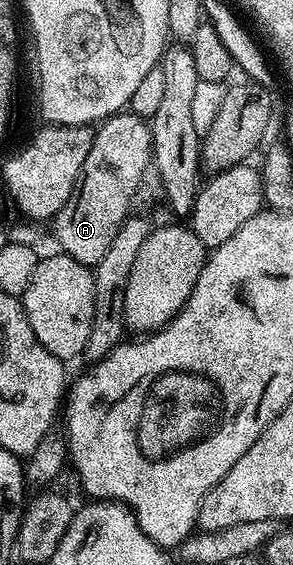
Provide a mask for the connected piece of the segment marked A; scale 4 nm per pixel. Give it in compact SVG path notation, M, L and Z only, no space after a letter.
M129 110L111 115L95 131L93 144L82 165L82 172L75 182L74 192L69 200L58 210L52 225L58 246L64 253L70 255L83 265L94 266L99 263L114 236L123 226L124 220L130 215L131 204L143 182L146 170L150 169L152 134L150 123L136 116Z

